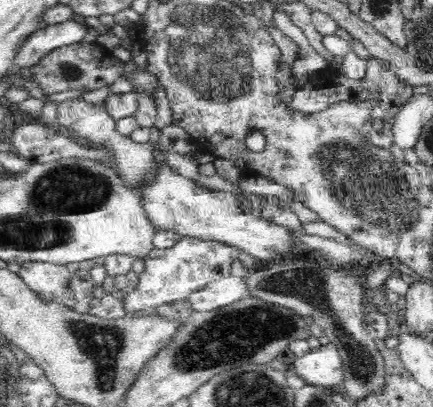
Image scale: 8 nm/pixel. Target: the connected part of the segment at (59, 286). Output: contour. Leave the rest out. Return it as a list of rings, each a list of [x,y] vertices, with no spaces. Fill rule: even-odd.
[[[25,261],[20,265],[18,274],[27,286],[45,301],[63,303],[72,308],[77,301],[71,290],[72,274],[66,265]]]

